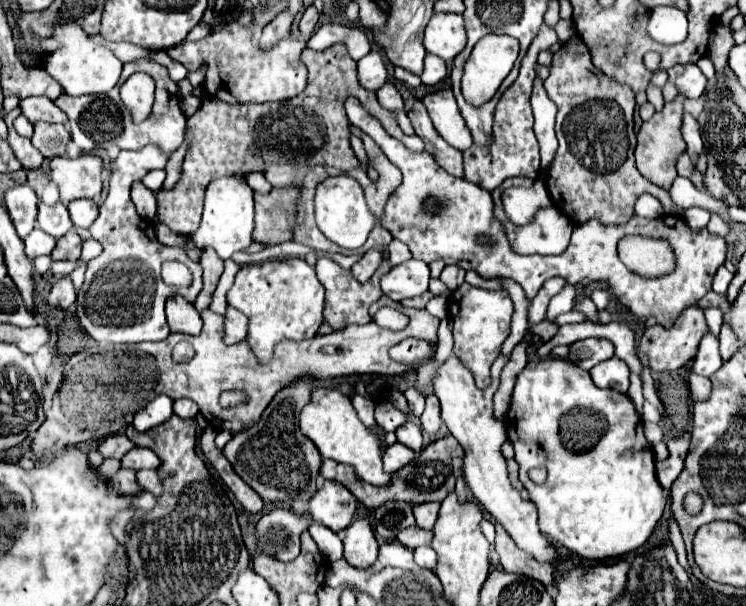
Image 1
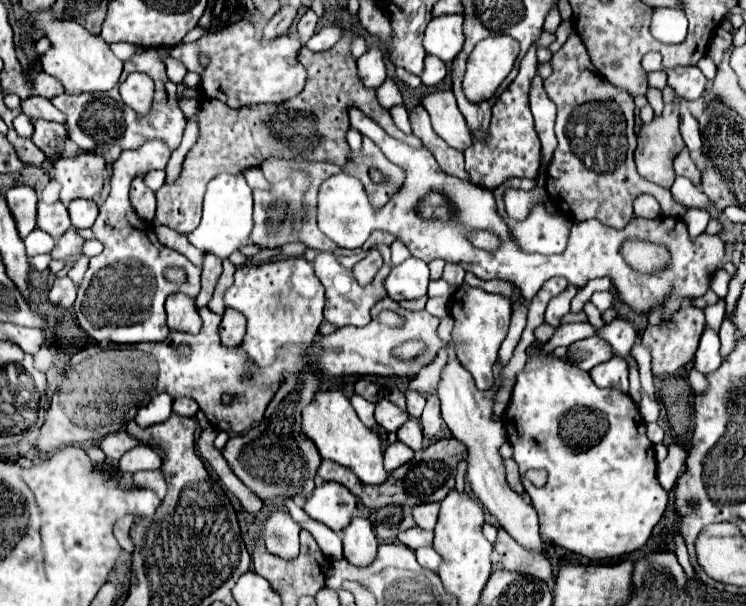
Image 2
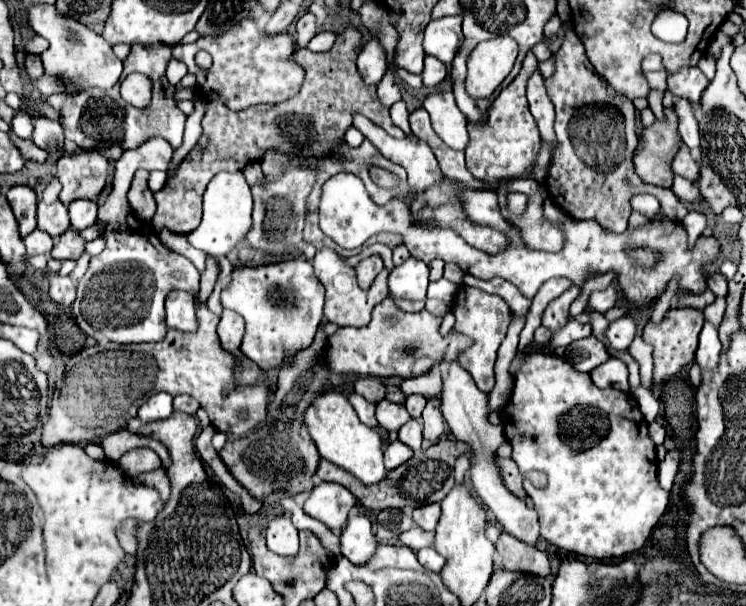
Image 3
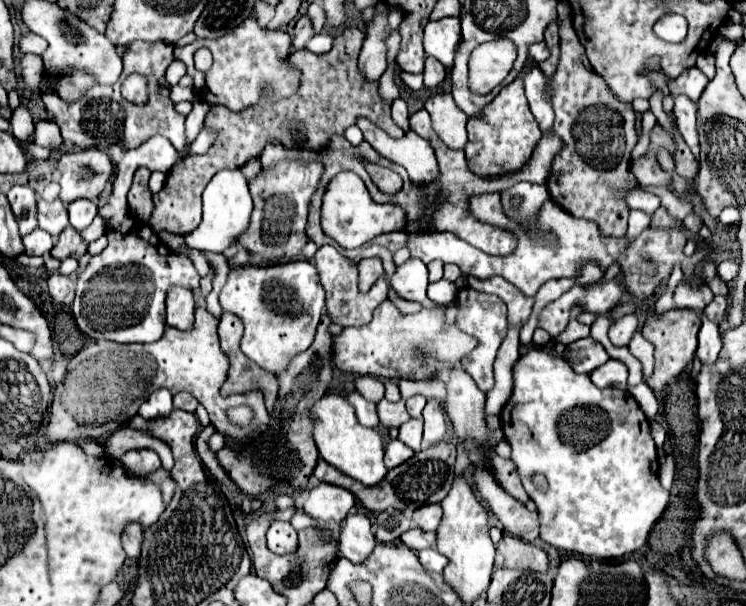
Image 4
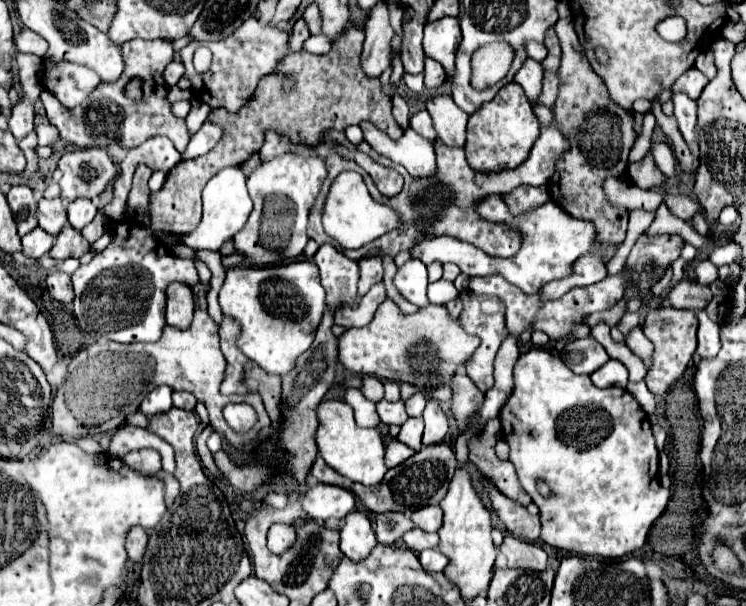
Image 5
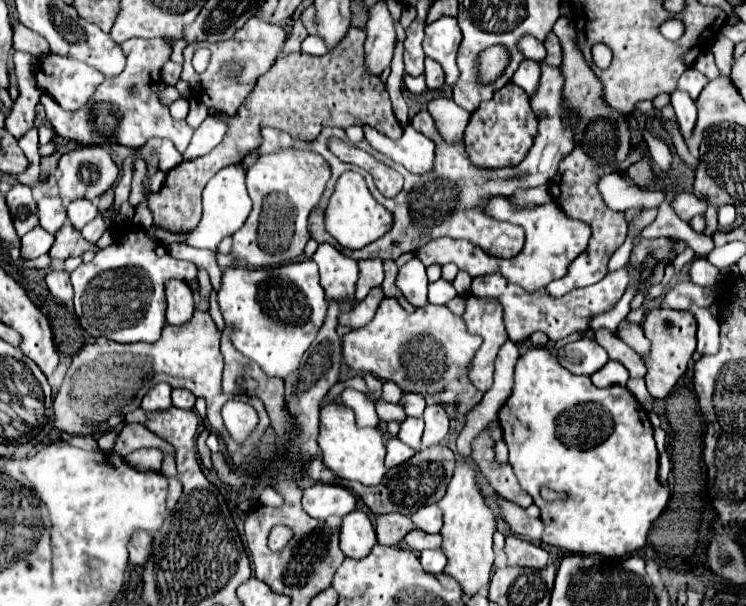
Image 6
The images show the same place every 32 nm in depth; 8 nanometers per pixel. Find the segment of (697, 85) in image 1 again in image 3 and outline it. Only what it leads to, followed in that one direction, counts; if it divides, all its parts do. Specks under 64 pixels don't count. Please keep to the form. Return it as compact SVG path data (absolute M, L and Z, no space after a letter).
M682 68L678 74L668 76L668 90L674 96L684 96L690 102L698 102L700 94L708 86L708 78L700 68Z

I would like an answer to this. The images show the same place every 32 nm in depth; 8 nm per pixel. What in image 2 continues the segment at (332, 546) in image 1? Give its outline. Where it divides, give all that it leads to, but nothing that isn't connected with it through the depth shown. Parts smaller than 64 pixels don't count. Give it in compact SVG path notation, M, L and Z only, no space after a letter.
M291 498L285 499L284 504L286 508L288 508L290 516L292 516L304 530L308 530L308 532L314 536L314 540L318 542L318 546L322 548L322 552L324 552L326 556L330 556L332 560L342 558L342 542L340 542L340 536L338 536L336 532L332 532L332 530L326 528L324 524L312 520L310 516L306 516L304 510L302 510L300 506L296 506Z

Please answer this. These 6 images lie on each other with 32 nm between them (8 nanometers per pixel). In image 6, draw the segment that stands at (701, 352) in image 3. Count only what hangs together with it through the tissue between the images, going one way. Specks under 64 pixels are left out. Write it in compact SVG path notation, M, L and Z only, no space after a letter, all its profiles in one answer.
M692 304L690 312L694 314L698 322L698 352L700 354L714 354L718 350L718 334L720 334L720 324L718 320L710 314L708 308L696 308Z

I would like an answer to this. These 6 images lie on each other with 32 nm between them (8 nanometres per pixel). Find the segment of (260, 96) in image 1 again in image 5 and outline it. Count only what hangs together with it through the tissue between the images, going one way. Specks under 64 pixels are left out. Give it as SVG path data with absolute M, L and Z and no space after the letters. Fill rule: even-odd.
M248 18L230 38L220 40L220 42L196 42L192 40L186 48L182 48L182 62L184 62L184 78L188 78L190 82L200 80L204 90L194 90L196 98L206 102L212 110L216 108L226 108L228 112L238 112L246 100L254 94L256 84L262 76L268 76L278 60L286 54L286 42L288 42L288 34L276 26L268 26L268 24L260 24L256 18ZM198 46L208 46L212 50L212 64L210 70L204 74L196 74L194 66L192 66L192 54Z

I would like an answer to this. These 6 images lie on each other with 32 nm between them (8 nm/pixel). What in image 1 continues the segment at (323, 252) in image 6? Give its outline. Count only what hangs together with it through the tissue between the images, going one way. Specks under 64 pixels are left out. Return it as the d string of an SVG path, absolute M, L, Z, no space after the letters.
M322 256L318 258L316 262L316 276L318 280L322 282L322 286L326 288L326 306L324 306L324 320L334 328L334 330L340 330L340 328L346 328L348 324L368 324L370 314L368 314L368 308L382 296L380 292L380 276L388 274L390 272L390 264L388 259L383 256L382 266L379 266L378 272L375 272L373 277L368 281L368 284L358 284L352 276L350 270L344 270L342 266L338 266L332 258L328 256Z

